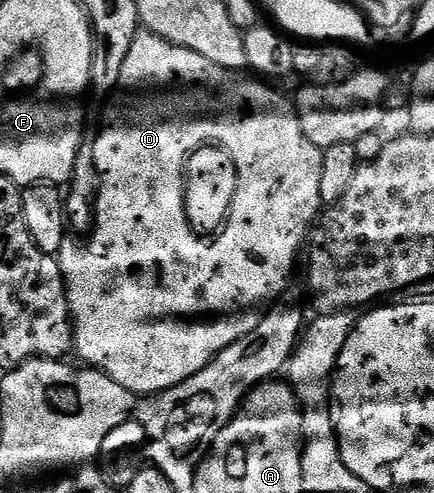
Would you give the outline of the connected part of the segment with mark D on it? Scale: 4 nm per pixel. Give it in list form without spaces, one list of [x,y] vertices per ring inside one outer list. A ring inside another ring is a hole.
[[[140,32],[132,40],[132,48],[128,48],[128,57],[124,60],[124,68],[120,68],[119,87],[130,89],[114,106],[110,114],[110,123],[99,132],[98,138],[93,139],[96,172],[100,176],[98,183],[98,197],[94,203],[94,228],[89,235],[87,246],[74,246],[58,251],[56,257],[62,268],[62,279],[66,281],[66,295],[70,305],[70,321],[74,323],[73,353],[83,358],[87,367],[100,370],[108,375],[116,384],[124,384],[132,393],[145,396],[155,394],[161,390],[172,388],[188,376],[196,376],[200,368],[207,366],[214,355],[218,354],[228,344],[240,340],[240,336],[247,334],[251,328],[251,319],[241,318],[234,314],[237,310],[250,310],[253,306],[265,307],[273,303],[287,289],[286,281],[294,270],[294,261],[298,253],[303,253],[304,243],[308,238],[308,231],[319,221],[320,211],[323,209],[320,200],[320,164],[322,150],[304,136],[304,128],[300,128],[295,107],[286,103],[282,94],[273,90],[273,85],[253,77],[242,78],[241,73],[225,70],[212,60],[204,60],[196,52],[188,48],[180,48],[168,40],[149,32]],[[201,146],[219,146],[228,152],[228,156],[236,164],[238,183],[236,196],[232,200],[230,214],[226,217],[220,233],[213,240],[195,234],[190,222],[186,218],[186,160]],[[218,314],[226,314],[218,322]]]

